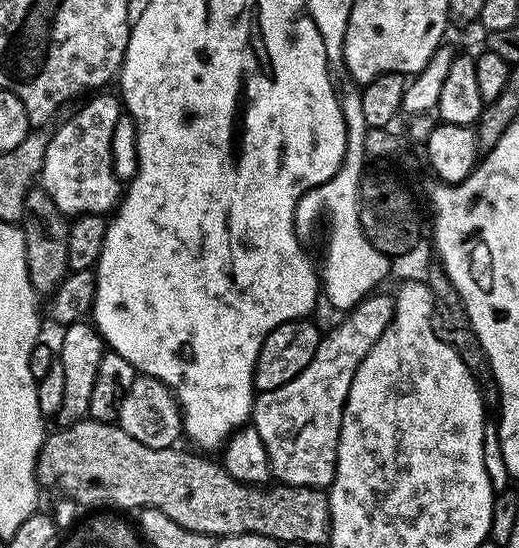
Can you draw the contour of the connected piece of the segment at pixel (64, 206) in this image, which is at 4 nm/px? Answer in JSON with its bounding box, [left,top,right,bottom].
[40,93,124,217]

